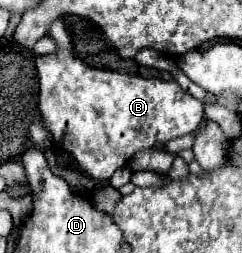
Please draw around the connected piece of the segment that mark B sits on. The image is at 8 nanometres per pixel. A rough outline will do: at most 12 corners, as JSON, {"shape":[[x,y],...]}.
{"shape":[[62,19],[38,107],[92,179],[204,119],[170,79],[94,69]]}

